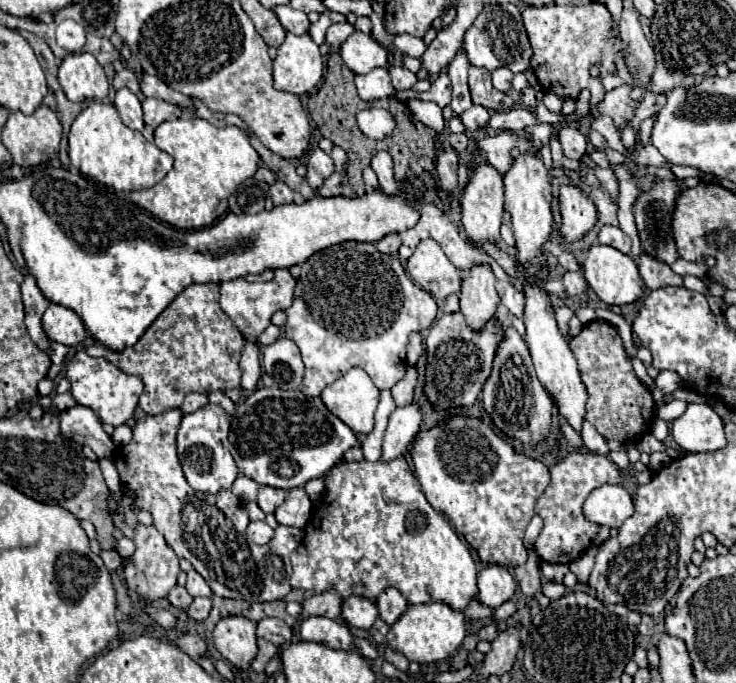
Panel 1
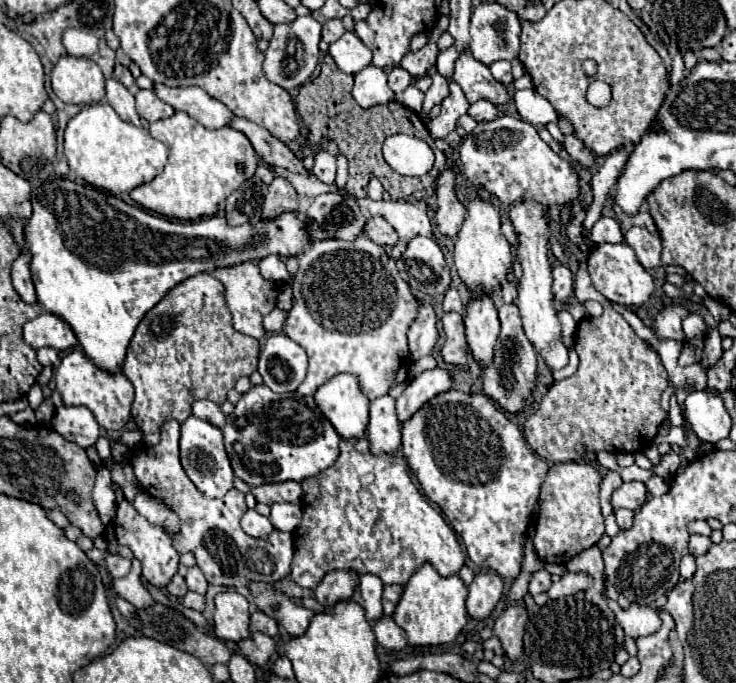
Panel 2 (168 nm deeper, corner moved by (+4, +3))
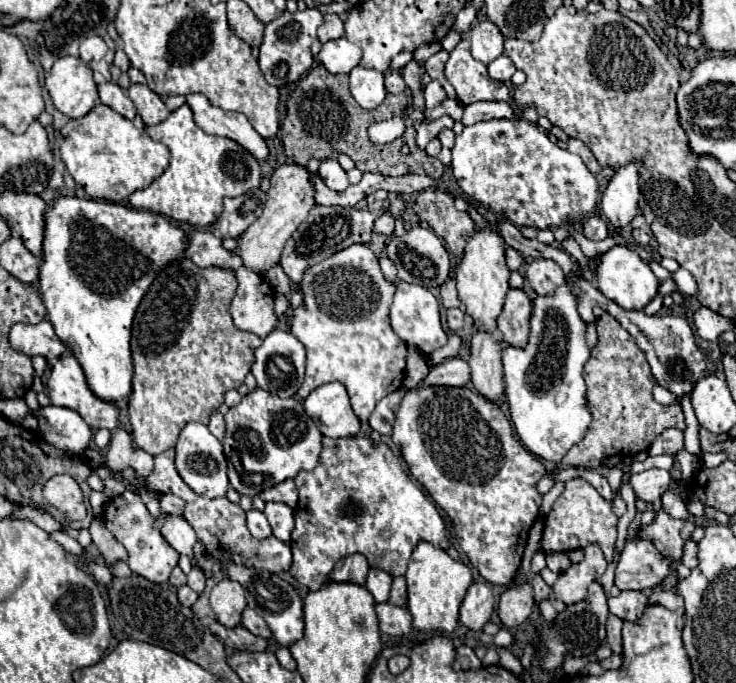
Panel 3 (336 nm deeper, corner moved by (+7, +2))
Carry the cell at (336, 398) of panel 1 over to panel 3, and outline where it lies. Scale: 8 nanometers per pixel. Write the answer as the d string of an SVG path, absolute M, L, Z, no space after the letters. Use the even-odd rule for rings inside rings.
M326 383L314 389L304 401L304 411L318 423L324 437L350 437L360 431L360 421L350 407L344 385Z

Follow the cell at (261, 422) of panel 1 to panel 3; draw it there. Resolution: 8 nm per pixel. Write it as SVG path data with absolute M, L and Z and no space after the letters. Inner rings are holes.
M262 389L248 393L236 407L226 413L226 437L222 441L228 459L230 485L248 497L256 497L264 489L286 479L294 479L298 471L310 471L318 465L322 453L322 433L296 399L280 399Z

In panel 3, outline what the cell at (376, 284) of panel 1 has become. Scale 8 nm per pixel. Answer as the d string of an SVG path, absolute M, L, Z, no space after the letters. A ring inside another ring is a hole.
M350 245L342 253L312 265L302 279L304 305L294 309L290 321L290 331L306 347L306 379L298 389L298 395L304 399L316 387L328 381L340 381L348 395L352 409L360 421L368 421L374 405L388 393L402 387L404 367L406 367L406 343L390 329L390 301L394 297L394 285L390 285L380 271L378 257L366 245Z

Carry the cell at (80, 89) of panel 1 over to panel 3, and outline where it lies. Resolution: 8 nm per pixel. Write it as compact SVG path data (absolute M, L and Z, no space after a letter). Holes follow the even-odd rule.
M60 57L46 73L46 89L54 107L70 119L84 117L100 101L92 69L78 57Z

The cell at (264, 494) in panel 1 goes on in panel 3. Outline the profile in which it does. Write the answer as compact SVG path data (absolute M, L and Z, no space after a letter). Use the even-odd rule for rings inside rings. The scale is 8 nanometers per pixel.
M286 479L266 491L260 493L260 497L264 501L276 501L276 503L286 503L288 507L296 507L296 501L298 501L298 491L296 491L296 485L292 479Z

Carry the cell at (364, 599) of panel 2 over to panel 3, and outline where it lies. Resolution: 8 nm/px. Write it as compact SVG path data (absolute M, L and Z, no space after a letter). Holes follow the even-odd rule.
M370 569L368 579L366 579L366 589L374 595L376 603L384 603L390 597L390 587L392 587L392 575L384 569Z

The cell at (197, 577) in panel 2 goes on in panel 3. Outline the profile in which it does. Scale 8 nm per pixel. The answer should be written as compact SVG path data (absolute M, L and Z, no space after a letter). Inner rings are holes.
M192 567L192 571L188 573L188 585L190 585L190 589L194 589L196 593L202 593L204 591L204 573L202 573L202 569L198 569L198 567Z

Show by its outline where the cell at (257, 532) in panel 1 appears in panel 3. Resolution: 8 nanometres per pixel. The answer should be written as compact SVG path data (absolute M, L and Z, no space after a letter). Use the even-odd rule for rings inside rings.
M252 509L252 511L246 513L246 517L248 517L248 529L250 529L252 537L256 537L256 539L266 539L266 537L272 535L270 523L268 523L268 519L266 519L264 513Z

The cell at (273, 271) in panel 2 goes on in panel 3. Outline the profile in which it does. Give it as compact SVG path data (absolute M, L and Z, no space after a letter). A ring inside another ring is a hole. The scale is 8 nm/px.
M280 265L272 267L272 269L266 273L266 281L270 283L270 287L272 287L276 293L290 295L290 279L286 277L286 273L282 271Z

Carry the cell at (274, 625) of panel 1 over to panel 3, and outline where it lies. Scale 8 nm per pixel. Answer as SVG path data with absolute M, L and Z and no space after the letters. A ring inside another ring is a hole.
M244 609L244 613L242 613L242 625L250 631L250 633L254 633L254 635L260 635L260 637L264 637L264 639L270 639L270 629L268 629L268 625L266 625L266 621L254 611L254 609Z

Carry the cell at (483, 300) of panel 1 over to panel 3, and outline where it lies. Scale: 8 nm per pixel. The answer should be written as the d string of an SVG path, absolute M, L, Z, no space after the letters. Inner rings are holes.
M478 331L472 337L470 347L470 371L472 383L478 395L494 405L504 403L504 375L502 375L502 349L498 349L498 341L494 335L486 331Z

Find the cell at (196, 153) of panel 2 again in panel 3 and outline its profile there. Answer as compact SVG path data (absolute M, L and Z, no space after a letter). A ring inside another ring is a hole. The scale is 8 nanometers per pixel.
M188 105L172 111L166 121L146 127L146 131L170 149L170 167L148 189L130 195L134 209L162 213L176 223L208 227L220 217L224 197L238 197L260 187L262 171L258 161L236 141L204 133L194 123Z

